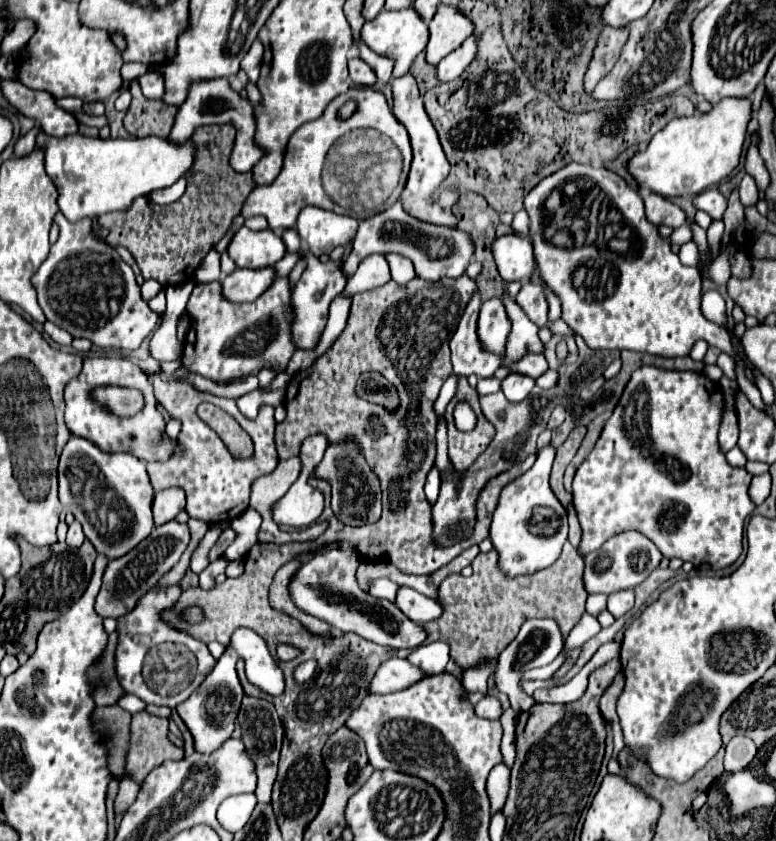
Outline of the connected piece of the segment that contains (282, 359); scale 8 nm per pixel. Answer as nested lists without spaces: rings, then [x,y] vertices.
[[[287,278],[275,280],[269,290],[249,304],[227,302],[217,282],[215,288],[195,286],[187,302],[187,312],[193,318],[193,332],[185,338],[183,366],[213,382],[231,382],[245,374],[257,374],[263,366],[279,372],[285,370],[289,358],[297,350],[289,336],[289,296]]]

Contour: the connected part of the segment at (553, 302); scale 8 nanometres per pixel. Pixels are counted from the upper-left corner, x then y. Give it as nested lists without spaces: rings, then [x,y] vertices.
[[[545,288],[545,294],[547,294],[547,302],[549,305],[548,317],[551,320],[561,319],[561,303],[559,298],[551,290],[547,290],[547,288]]]

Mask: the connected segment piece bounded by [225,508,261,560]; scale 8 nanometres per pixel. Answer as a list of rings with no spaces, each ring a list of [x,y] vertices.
[[[253,508],[245,510],[239,518],[233,518],[231,526],[235,528],[237,538],[227,548],[225,558],[229,558],[229,560],[243,558],[245,552],[255,544],[255,530],[259,530],[259,524],[261,524],[261,514],[257,510],[253,510]]]

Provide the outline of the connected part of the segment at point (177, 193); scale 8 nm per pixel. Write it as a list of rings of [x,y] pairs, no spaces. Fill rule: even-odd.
[[[181,178],[177,184],[171,184],[163,190],[155,190],[149,194],[149,198],[155,202],[155,204],[171,204],[175,200],[181,198],[181,194],[185,192],[185,178]]]

